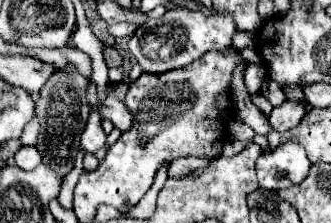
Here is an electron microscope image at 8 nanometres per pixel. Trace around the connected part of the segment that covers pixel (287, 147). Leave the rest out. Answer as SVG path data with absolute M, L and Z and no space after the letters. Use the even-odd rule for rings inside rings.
M285 141L271 153L261 153L257 159L257 179L261 189L277 191L293 187L305 179L311 161L299 143Z

